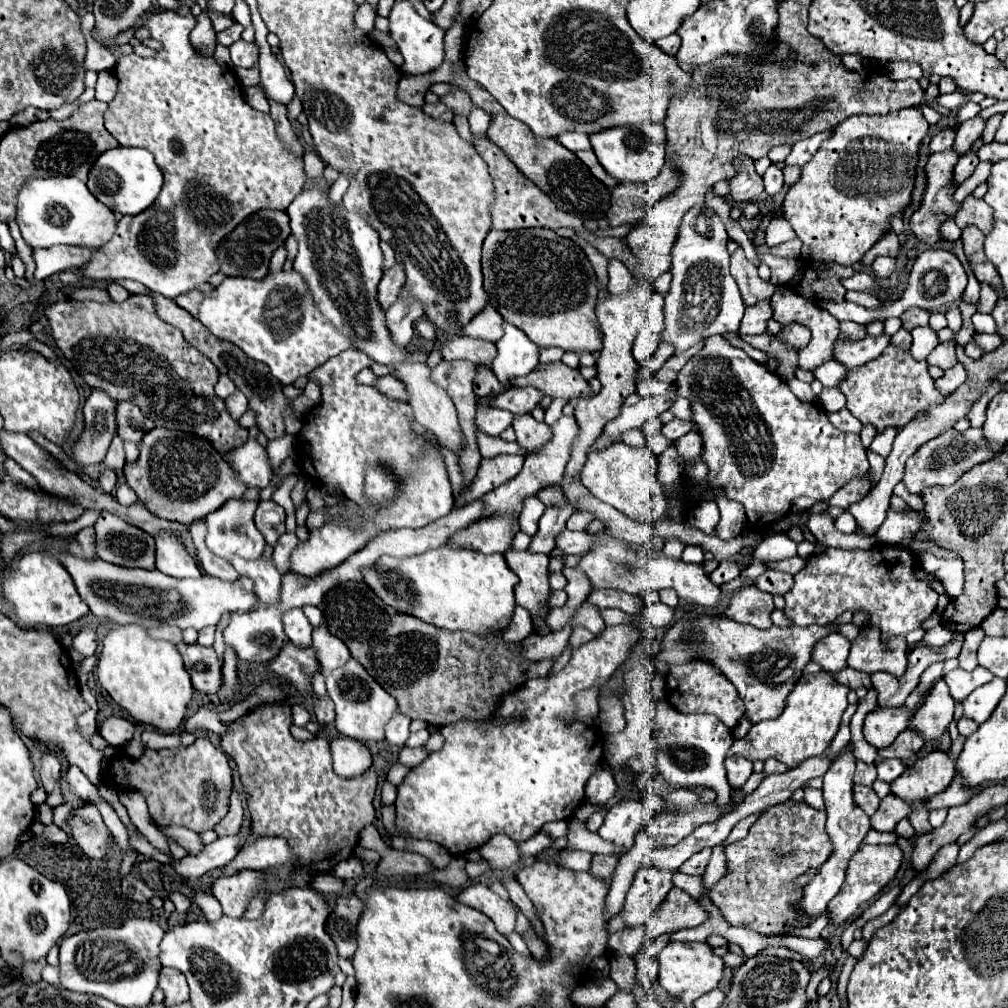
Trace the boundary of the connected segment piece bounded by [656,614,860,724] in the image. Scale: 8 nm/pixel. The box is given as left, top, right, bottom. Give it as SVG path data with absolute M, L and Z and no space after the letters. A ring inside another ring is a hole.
M688 614L686 618L674 622L664 636L662 650L656 654L656 666L660 674L666 674L666 668L670 664L686 664L690 660L708 660L714 664L724 676L736 686L738 696L744 702L744 718L752 724L758 724L762 720L774 720L782 714L784 702L796 682L802 676L804 666L810 662L812 648L818 640L824 636L838 632L846 636L848 640L854 640L858 636L858 628L850 624L830 624L826 628L778 628L772 626L768 630L760 630L748 624L738 624L734 620L726 620L720 616L696 616ZM784 670L792 670L790 678L784 678Z

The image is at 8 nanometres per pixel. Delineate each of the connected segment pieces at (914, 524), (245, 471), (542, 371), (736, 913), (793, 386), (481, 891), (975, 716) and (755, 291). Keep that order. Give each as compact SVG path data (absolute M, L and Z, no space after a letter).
M894 510L888 512L888 518L884 520L882 528L878 530L878 540L884 544L900 544L900 540L908 538L912 540L916 530L922 526L924 516L922 512L908 510L906 514L898 514Z
M248 440L244 446L228 452L228 464L236 472L238 480L246 488L266 488L270 482L270 462L264 448L256 440Z
M562 362L538 364L530 376L514 378L512 386L534 386L550 398L562 398L566 402L574 398L584 398L590 394L590 384L582 378L578 368L570 368Z
M788 800L786 804L776 804L762 814L744 840L726 846L726 872L710 890L704 890L702 878L682 876L680 872L674 874L674 884L686 888L696 900L708 894L730 926L742 926L766 936L784 936L792 928L808 926L808 916L798 908L804 886L796 884L796 878L828 860L830 840L824 824L826 812L814 810L806 802Z
M792 380L788 386L790 386L790 390L792 390L792 392L802 400L802 402L816 402L816 396L812 394L810 384L800 382L800 380Z
M478 882L478 884L470 884L466 886L460 894L458 894L458 902L470 908L480 910L482 914L486 914L498 928L500 934L510 934L514 930L516 924L516 914L514 914L514 906L510 900L502 900L500 896L496 896L486 884Z
M994 678L990 684L976 688L968 696L968 700L962 702L964 716L972 718L978 724L986 722L990 718L990 714L994 712L994 708L998 706L1000 698L1004 696L1004 688L1006 688L1006 680L1002 680L1002 678Z
M738 248L732 258L730 258L730 272L736 278L740 292L742 292L742 300L746 306L756 304L758 300L764 300L766 296L774 294L774 284L764 282L758 276L758 270L754 264L748 262L748 258L744 256L744 250Z

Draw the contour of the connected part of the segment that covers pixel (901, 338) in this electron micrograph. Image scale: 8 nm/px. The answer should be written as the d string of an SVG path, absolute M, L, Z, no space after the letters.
M900 328L900 330L890 338L890 342L892 342L892 346L896 346L896 348L908 350L910 344L912 344L912 336L910 336L910 332L906 332L904 328Z

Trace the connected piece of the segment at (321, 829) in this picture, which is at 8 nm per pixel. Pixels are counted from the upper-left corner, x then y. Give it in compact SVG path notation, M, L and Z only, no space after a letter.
M290 702L256 708L244 718L226 722L224 726L226 732L220 736L220 746L238 766L246 790L252 836L282 836L294 854L290 864L260 870L268 888L252 894L242 916L246 920L256 920L262 916L270 894L290 888L288 882L294 874L326 874L338 862L348 860L354 854L360 830L374 822L372 800L378 786L378 774L374 766L370 766L354 778L336 776L332 770L330 740L314 738L310 742L298 742L292 738Z

